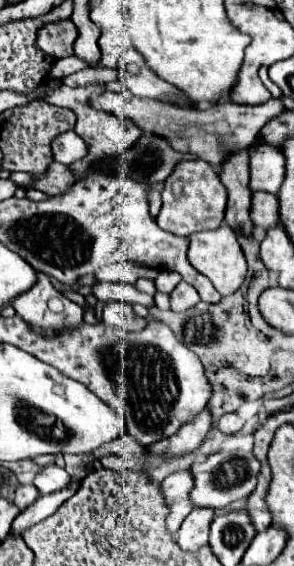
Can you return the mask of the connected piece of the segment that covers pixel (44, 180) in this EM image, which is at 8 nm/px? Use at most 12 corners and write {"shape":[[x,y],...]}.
{"shape":[[51,164],[29,186],[43,194],[61,194],[73,182],[67,166]]}

